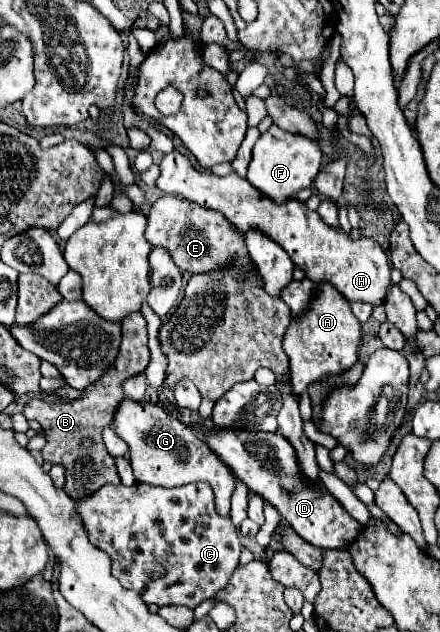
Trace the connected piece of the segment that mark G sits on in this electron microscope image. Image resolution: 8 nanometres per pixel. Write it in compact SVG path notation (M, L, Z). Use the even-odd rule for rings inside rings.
M124 396L120 406L116 408L116 420L112 422L112 428L128 444L130 464L138 484L174 488L188 482L208 482L216 494L216 512L220 516L228 516L236 478L232 470L228 470L228 466L220 462L220 458L208 448L206 442L196 436L190 426L182 424L176 416L154 404L136 402Z

